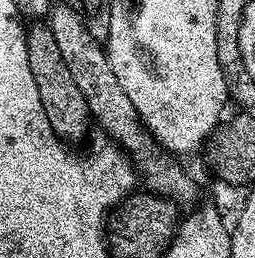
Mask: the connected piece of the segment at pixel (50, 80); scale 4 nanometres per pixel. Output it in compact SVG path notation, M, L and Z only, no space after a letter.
M41 26L41 28L34 29L33 32L31 29L27 33L26 39L28 42L28 61L32 71L49 70L46 76L40 74L36 78L40 104L46 110L49 129L55 132L57 137L60 137L63 141L64 139L80 139L88 128L88 120L90 124L88 102L78 84L74 82L74 76L70 74L70 68L66 66L64 55L58 50L58 42L54 40L51 28Z

